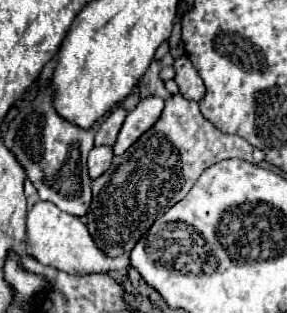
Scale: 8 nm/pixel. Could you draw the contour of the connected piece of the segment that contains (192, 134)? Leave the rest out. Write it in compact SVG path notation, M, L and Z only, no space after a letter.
M182 94L170 96L160 120L122 156L114 156L110 168L94 180L94 202L86 218L92 238L110 256L128 254L138 238L148 232L160 212L164 214L180 202L206 168L228 158L260 164L264 154L244 138L220 132L200 114L198 102L186 100Z

